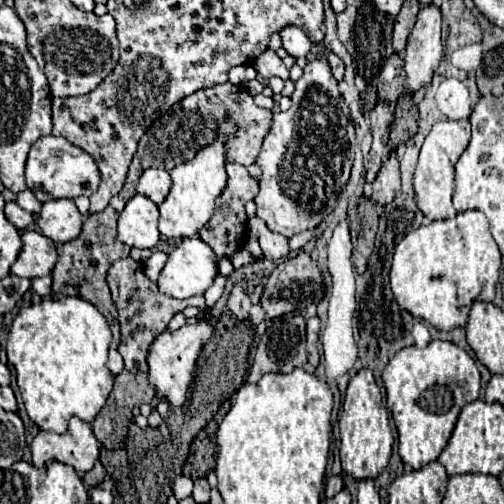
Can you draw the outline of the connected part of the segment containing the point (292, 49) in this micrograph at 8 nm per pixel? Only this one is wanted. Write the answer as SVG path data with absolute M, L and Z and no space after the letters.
M287 26L281 30L281 40L283 40L283 48L287 50L287 54L291 54L293 58L307 58L311 52L311 42L305 36L305 32L297 26Z

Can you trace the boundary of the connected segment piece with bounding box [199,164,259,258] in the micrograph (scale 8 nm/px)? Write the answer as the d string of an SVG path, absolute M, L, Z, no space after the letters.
M225 164L225 168L227 168L227 186L225 186L225 190L221 192L221 196L215 202L215 214L213 214L213 218L199 232L201 240L207 242L213 248L213 252L217 254L217 258L221 258L221 256L231 258L233 252L239 246L243 246L245 234L247 234L245 202L253 200L257 196L257 190L259 190L259 184L249 176L249 172L247 172L245 166L241 166L241 164Z

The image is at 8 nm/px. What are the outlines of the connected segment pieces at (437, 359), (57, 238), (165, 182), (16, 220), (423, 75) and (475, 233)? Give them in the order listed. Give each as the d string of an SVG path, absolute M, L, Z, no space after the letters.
M433 340L427 348L399 350L383 372L387 410L399 432L399 456L413 470L437 460L447 446L461 408L479 398L481 376L471 356L453 342Z
M61 198L43 204L37 224L41 232L47 238L51 238L55 244L65 244L69 240L75 240L81 234L83 216L79 214L73 200Z
M147 168L137 184L137 192L151 198L155 204L161 204L171 188L171 176L161 168Z
M7 202L5 204L5 218L17 228L17 230L25 230L31 226L33 222L33 214L25 212L17 202Z
M425 4L417 14L417 22L409 34L405 50L409 92L417 92L421 86L429 86L433 72L441 62L441 54L441 10L435 4Z
M481 210L459 212L453 220L423 224L409 232L395 248L391 262L391 290L397 304L435 326L437 330L455 330L467 324L469 308L457 306L457 282L469 276L481 276L481 292L477 300L493 302L499 282L501 254L489 230L489 222Z

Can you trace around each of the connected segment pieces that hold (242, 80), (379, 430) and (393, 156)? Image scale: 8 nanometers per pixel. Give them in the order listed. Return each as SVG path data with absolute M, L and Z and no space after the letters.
M235 66L235 68L231 68L229 70L229 82L233 82L233 84L241 84L241 86L245 86L249 80L253 80L257 76L257 72L255 72L255 68L253 66Z
M361 368L355 376L351 376L343 414L339 418L339 432L341 432L341 464L347 474L355 480L361 478L377 478L377 474L387 466L393 448L393 434L389 428L389 416L381 402L379 386L375 384L373 372L369 368Z
M389 152L383 160L383 166L377 174L377 178L373 180L373 200L377 204L389 204L397 190L399 190L399 160L397 160L397 152Z

